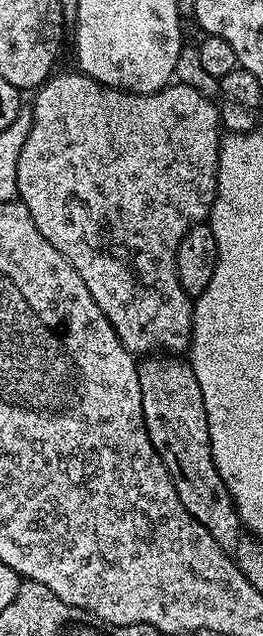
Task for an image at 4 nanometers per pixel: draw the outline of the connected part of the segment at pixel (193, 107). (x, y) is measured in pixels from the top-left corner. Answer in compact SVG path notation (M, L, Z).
M54 72L44 85L32 94L33 122L27 135L27 143L23 143L23 151L19 151L19 167L17 168L17 197L21 204L31 211L31 219L35 219L35 227L39 227L39 235L79 271L79 279L87 283L87 291L91 291L91 299L99 303L99 311L107 315L111 327L119 335L123 347L134 355L153 355L160 351L165 355L181 355L189 348L189 337L193 333L193 301L185 294L179 283L177 274L177 252L183 235L192 225L200 225L213 210L217 194L217 164L219 163L219 147L223 136L221 111L218 102L210 94L201 93L195 87L180 83L170 83L159 93L140 95L112 89L88 77L86 73Z

